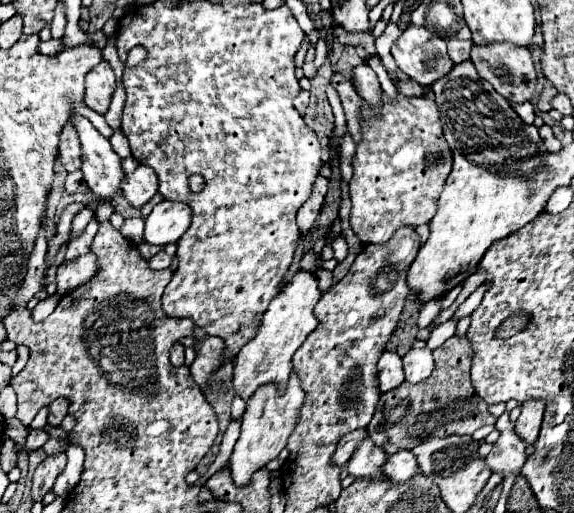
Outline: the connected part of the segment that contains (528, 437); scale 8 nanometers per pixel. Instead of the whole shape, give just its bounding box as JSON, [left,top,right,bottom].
[515,400,545,444]

